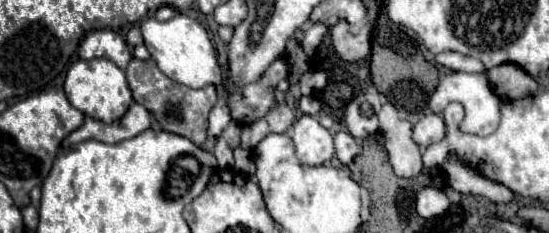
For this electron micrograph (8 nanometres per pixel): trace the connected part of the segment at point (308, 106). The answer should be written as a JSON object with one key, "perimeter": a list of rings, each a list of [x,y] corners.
{"perimeter":[[[303,95],[303,97],[299,99],[299,111],[301,111],[301,113],[307,113],[307,115],[317,117],[319,109],[321,109],[321,103],[319,103],[315,97],[305,97],[305,95]]]}

